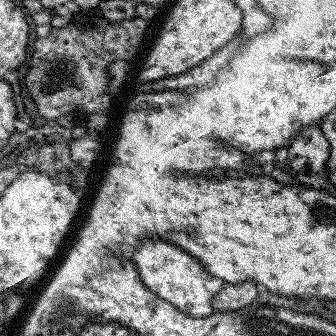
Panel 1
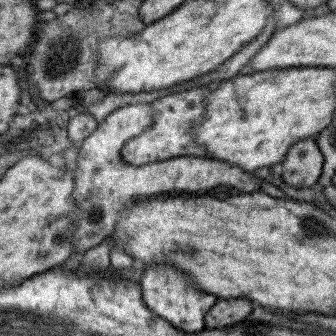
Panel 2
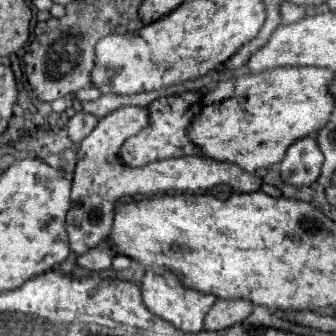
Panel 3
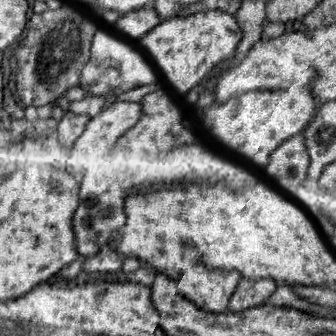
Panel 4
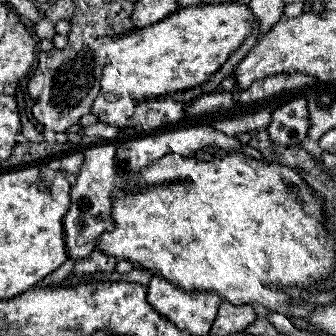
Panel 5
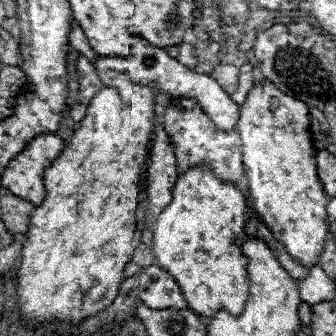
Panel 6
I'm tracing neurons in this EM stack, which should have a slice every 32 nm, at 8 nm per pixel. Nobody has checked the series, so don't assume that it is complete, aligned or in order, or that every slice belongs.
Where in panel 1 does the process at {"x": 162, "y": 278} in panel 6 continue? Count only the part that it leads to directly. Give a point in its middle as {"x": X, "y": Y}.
{"x": 309, "y": 152}

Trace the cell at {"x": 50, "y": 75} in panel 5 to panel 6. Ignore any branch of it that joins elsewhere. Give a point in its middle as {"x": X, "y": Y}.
{"x": 302, "y": 62}

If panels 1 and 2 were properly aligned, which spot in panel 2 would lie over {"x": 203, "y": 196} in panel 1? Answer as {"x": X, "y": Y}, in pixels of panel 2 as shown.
{"x": 208, "y": 216}

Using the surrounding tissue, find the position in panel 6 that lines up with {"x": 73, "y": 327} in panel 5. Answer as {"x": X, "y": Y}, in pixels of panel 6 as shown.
{"x": 31, "y": 54}

